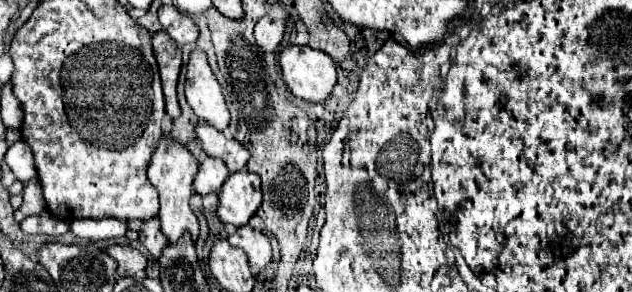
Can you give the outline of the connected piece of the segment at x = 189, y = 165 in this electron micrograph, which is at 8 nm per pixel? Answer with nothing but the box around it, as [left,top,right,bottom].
[147,133,199,243]

